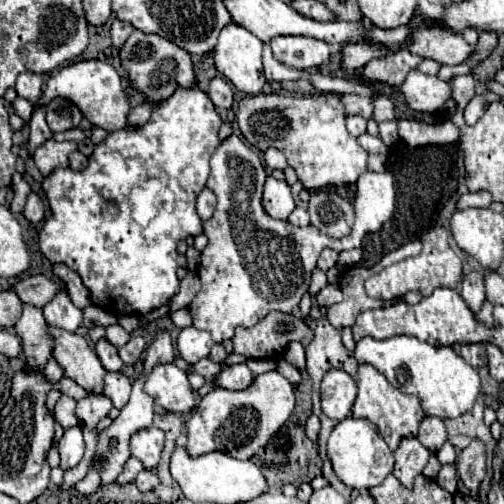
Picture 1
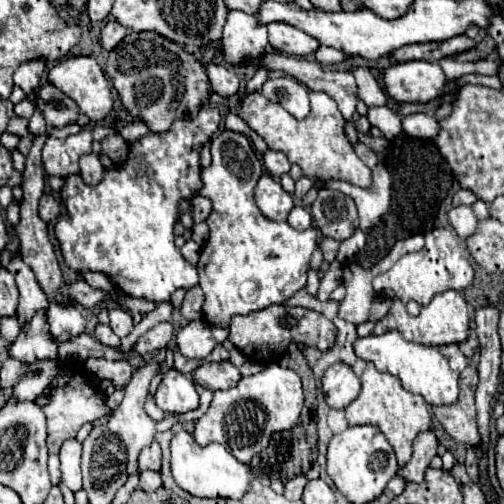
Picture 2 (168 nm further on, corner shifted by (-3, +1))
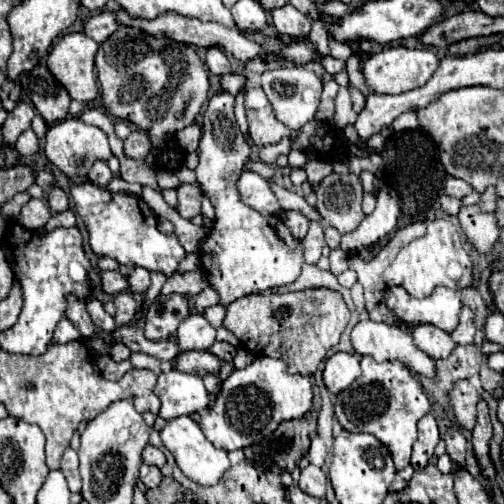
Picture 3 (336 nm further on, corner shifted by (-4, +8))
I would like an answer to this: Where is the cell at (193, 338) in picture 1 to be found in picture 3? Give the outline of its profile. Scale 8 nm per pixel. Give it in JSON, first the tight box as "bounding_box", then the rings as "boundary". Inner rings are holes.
{"bounding_box":[179,314,215,350],"boundary":[[[191,314],[179,326],[179,348],[181,350],[209,350],[215,342],[215,328],[201,316]]]}

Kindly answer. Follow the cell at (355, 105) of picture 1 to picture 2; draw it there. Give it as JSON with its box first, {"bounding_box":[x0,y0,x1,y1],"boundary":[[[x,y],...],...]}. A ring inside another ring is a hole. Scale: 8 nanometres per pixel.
{"bounding_box":[254,53,358,121],"boundary":[[[264,53],[254,65],[284,71],[312,91],[326,91],[338,103],[342,117],[352,121],[358,105],[358,87],[350,71],[326,71],[318,61],[306,61],[304,57],[288,57],[282,53]]]}

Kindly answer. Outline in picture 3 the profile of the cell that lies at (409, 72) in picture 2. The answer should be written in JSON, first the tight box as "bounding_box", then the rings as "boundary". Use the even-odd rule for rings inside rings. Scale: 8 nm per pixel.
{"bounding_box":[363,46,439,94],"boundary":[[[389,46],[377,54],[371,54],[363,62],[365,84],[371,92],[379,94],[401,94],[407,90],[421,88],[437,70],[439,58],[429,48],[405,48],[405,46]]]}

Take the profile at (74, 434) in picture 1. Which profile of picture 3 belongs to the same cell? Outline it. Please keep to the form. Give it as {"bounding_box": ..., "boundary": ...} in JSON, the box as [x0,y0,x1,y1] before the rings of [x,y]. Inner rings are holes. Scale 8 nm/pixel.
{"bounding_box":[61,448,81,492],"boundary":[[[67,448],[63,458],[61,458],[61,472],[65,474],[67,482],[69,482],[69,490],[71,492],[81,492],[81,476],[79,476],[79,460],[77,460],[77,452]]]}

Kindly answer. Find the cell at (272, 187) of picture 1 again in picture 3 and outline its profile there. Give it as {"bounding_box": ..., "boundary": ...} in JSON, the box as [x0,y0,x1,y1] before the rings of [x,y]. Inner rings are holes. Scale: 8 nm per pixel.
{"bounding_box":[237,172,283,216],"boundary":[[[243,172],[243,176],[237,180],[237,190],[243,204],[255,208],[263,216],[279,216],[283,212],[267,180],[255,172]]]}

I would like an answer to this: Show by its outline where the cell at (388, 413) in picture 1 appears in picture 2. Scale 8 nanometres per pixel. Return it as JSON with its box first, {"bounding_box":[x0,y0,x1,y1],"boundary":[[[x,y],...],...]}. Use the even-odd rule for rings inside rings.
{"bounding_box":[344,363,432,465],"boundary":[[[366,363],[362,373],[360,395],[344,409],[350,425],[374,425],[378,427],[396,451],[398,465],[406,465],[412,455],[412,441],[420,431],[428,431],[432,425],[432,413],[422,395],[414,395],[402,389],[400,381],[390,373],[380,373],[372,363]]]}

